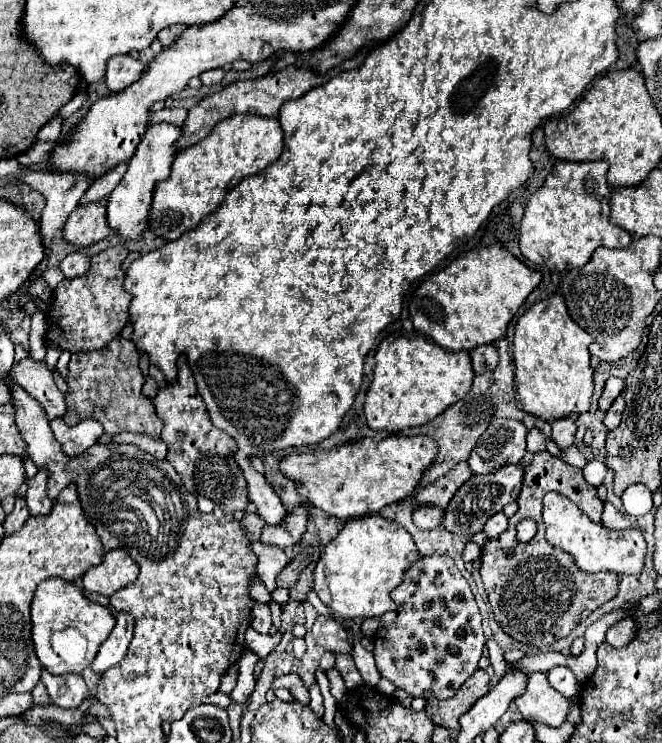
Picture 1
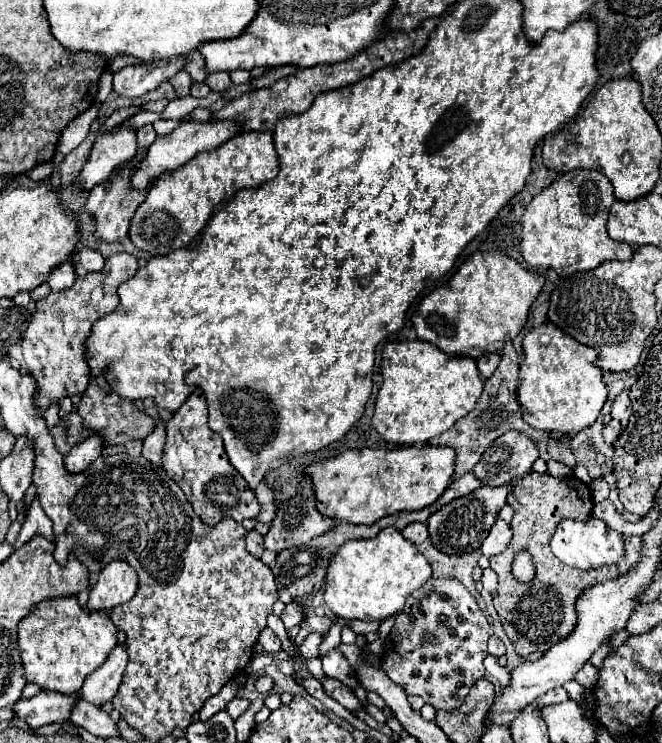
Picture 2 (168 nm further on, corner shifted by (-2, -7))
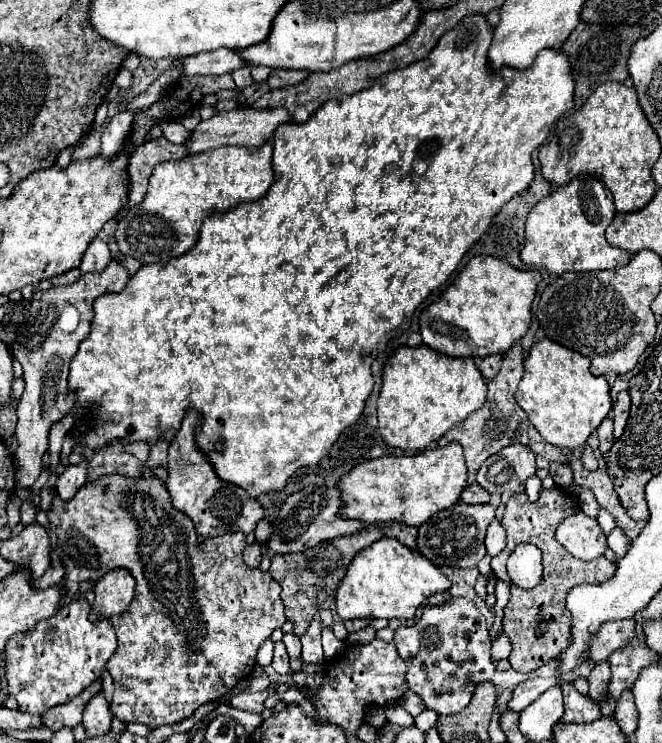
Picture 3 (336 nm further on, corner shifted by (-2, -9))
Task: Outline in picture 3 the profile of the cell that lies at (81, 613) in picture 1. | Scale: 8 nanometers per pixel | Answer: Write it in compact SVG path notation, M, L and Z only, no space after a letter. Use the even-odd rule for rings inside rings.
M81 597L59 609L59 615L37 623L31 631L13 635L5 647L5 677L9 695L17 699L19 709L41 715L47 707L61 705L79 695L85 687L97 681L105 663L117 647L115 629L109 619L89 621L89 603Z

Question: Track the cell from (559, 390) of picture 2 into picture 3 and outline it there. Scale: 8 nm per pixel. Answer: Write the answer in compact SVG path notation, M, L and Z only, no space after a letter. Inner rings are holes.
M547 337L531 347L515 399L545 441L559 447L579 447L611 411L613 401L607 381L595 377L589 367L591 359Z

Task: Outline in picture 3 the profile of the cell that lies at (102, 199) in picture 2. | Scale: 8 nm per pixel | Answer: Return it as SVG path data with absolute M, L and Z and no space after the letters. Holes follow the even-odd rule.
M165 137L159 139L147 139L141 143L131 155L129 155L129 165L127 165L127 205L113 217L115 221L123 219L127 215L131 205L137 205L143 201L147 193L147 183L153 173L153 169L163 163L163 161L175 161L183 159L187 155L187 149L183 145L173 145Z

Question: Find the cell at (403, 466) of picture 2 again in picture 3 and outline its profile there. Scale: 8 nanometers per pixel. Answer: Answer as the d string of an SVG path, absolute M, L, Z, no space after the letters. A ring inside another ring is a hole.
M459 443L427 449L417 455L379 457L353 467L337 483L341 493L339 515L345 519L357 519L363 523L389 523L401 521L407 525L421 525L431 515L447 509L459 501L463 487L467 485L467 469L463 449Z

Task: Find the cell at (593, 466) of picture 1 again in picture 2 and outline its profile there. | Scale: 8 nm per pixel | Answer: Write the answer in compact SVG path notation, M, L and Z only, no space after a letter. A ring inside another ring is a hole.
M591 481L589 483L589 489L591 489L591 495L593 495L593 501L605 501L609 497L609 485L605 481Z

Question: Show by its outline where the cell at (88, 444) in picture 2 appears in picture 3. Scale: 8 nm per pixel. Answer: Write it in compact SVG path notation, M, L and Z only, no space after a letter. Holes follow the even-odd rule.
M87 459L81 461L79 465L69 465L63 475L59 475L57 481L57 493L61 499L71 499L75 491L87 483Z

